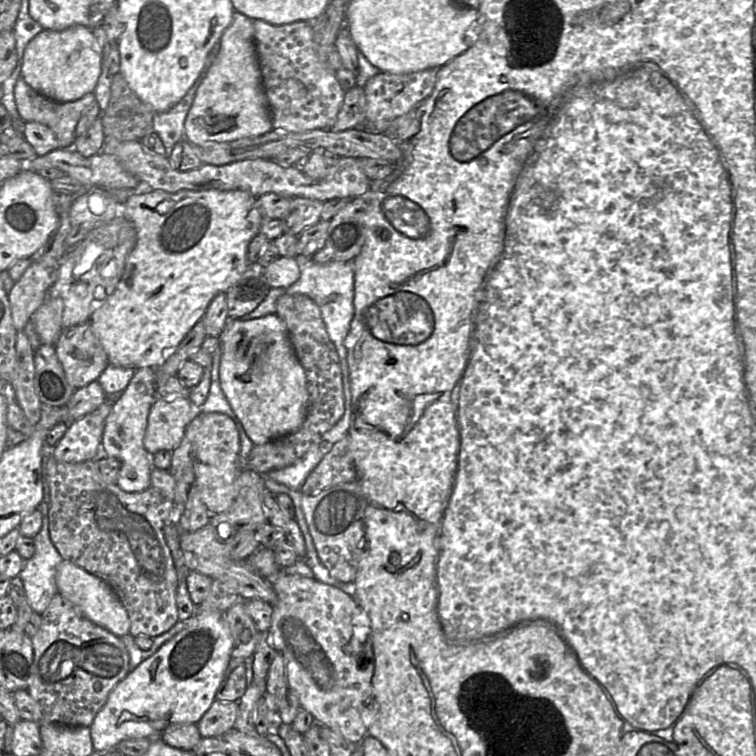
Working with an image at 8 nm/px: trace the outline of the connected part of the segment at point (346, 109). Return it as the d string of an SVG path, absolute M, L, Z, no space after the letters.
M354 87L345 92L342 107L331 131L341 132L361 127L366 118L366 98L363 87Z

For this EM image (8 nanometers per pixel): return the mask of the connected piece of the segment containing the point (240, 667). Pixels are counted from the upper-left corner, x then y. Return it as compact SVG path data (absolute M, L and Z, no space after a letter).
M231 658L215 699L221 702L238 702L248 688L245 660Z

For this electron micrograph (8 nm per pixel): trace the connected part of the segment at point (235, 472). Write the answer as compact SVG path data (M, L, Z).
M196 409L196 415L186 428L185 435L179 446L172 451L170 473L175 481L180 480L186 467L192 467L196 477L196 485L201 500L210 514L219 514L228 510L238 496L240 438L238 429L233 420L219 412L202 412Z

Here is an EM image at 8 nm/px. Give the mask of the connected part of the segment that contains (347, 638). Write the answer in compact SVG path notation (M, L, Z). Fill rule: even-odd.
M279 571L277 574L268 577L268 580L272 584L277 595L277 602L273 605L272 621L269 632L273 637L274 648L284 657L288 685L290 689L297 693L300 707L311 713L316 723L327 726L336 733L356 734L357 736L364 738L368 731L360 716L360 707L365 698L369 697L372 693L372 678L375 670L372 629L370 618L367 613L360 607L353 596L335 586L322 583L314 577L303 577Z

